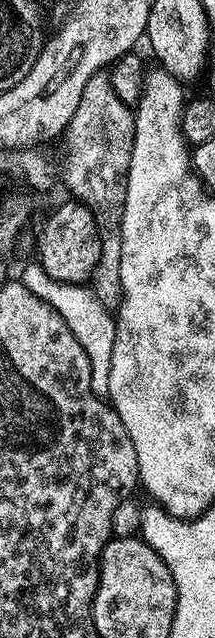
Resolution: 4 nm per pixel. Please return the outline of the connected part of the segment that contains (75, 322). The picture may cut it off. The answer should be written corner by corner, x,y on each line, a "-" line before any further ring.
32,262
24,268
24,273
18,276
19,283
25,284
42,302
46,302
70,326
74,338
86,350
86,358
90,358
90,382
96,395
104,398
108,395
108,379
110,378
110,358
114,350
114,338
116,337
116,322
113,313
102,306
102,302
96,300
91,287
84,284
63,284
50,274
38,262

